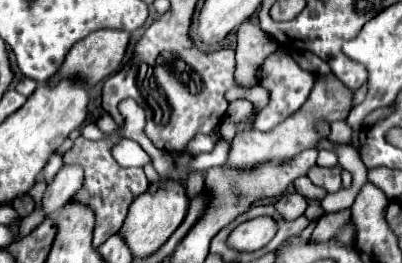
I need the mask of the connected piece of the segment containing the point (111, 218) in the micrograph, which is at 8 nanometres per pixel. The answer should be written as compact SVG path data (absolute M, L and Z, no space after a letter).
M117 133L110 135L110 139L92 141L86 138L76 138L72 150L64 154L66 164L80 164L84 166L84 186L74 194L78 202L88 204L96 214L96 228L94 228L94 246L100 246L106 242L112 234L116 234L122 228L122 222L126 220L130 202L144 194L148 190L148 178L142 174L140 168L123 168L116 164L111 149L116 140L120 138Z

